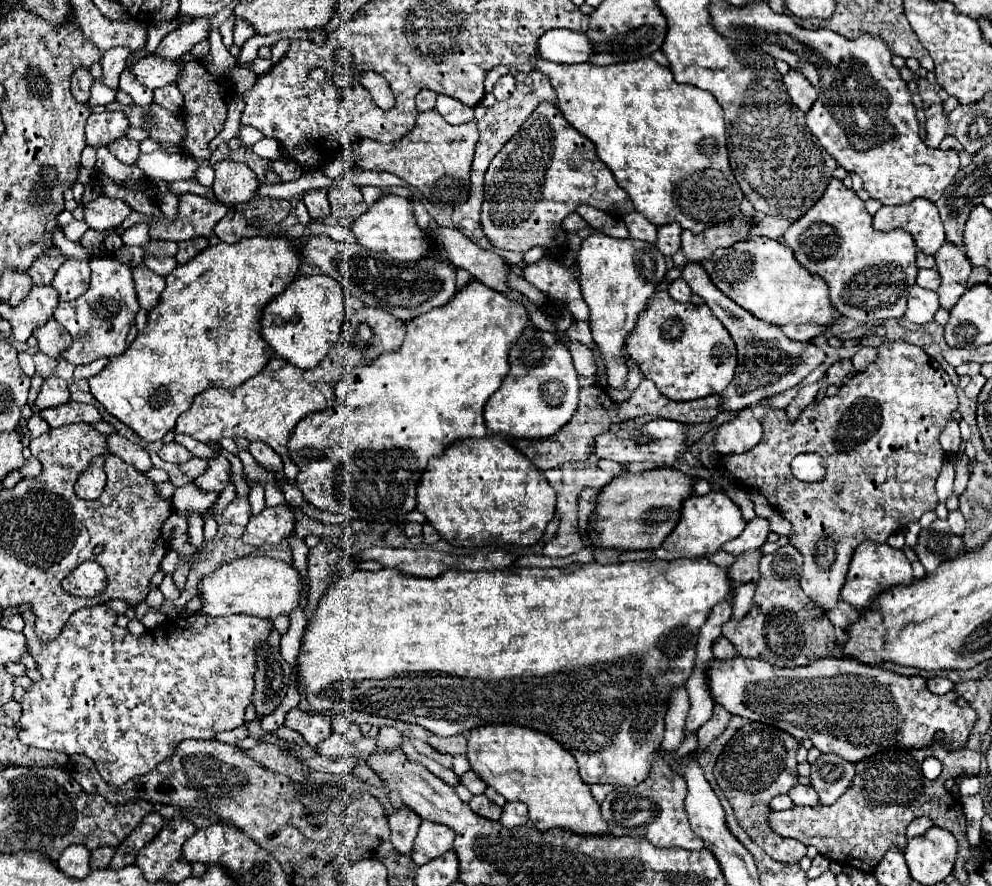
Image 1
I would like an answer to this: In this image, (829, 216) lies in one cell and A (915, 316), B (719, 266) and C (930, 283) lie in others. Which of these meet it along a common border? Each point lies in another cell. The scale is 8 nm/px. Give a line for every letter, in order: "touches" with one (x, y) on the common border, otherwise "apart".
A: touches (907, 298)
B: touches (812, 274)
C: touches (916, 276)

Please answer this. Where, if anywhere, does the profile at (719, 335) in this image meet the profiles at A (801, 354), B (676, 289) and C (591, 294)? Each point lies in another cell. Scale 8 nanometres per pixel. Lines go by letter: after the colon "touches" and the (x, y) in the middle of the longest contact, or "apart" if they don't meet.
A: touches (731, 338)
B: touches (675, 299)
C: touches (639, 317)

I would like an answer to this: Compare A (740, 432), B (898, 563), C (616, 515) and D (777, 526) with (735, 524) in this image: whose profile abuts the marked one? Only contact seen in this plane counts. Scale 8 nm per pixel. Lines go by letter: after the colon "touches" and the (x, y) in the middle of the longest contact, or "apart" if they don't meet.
A: apart
B: apart
C: touches (676, 524)
D: apart

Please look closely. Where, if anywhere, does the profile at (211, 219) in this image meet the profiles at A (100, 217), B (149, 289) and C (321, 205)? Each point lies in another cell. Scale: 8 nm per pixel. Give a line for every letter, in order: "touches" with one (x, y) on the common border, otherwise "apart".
A: touches (123, 219)
B: apart
C: apart

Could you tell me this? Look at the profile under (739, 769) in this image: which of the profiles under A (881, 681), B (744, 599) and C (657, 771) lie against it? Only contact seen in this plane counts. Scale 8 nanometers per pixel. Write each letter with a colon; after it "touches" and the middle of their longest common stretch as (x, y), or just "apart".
A: touches (777, 728)
B: apart
C: apart

